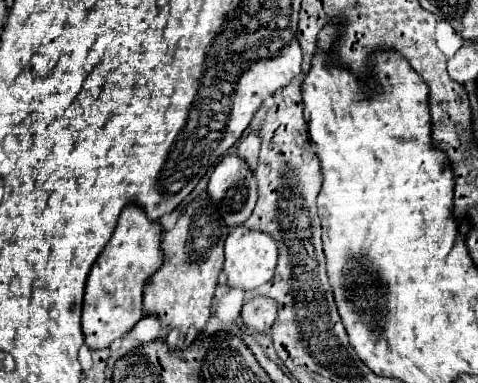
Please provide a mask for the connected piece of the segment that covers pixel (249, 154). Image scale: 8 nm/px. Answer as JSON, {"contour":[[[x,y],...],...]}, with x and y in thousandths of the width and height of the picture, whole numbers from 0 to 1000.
{"contour":[[[531,347],[519,352],[515,363],[506,363],[502,379],[498,379],[498,389],[494,389],[494,405],[519,426],[523,446],[531,446],[531,436],[536,436],[540,389],[544,389],[544,358],[531,352]]]}

